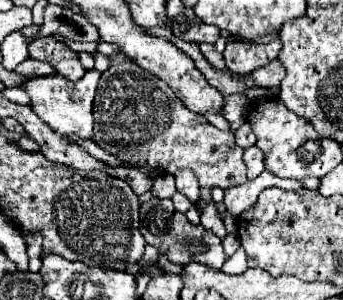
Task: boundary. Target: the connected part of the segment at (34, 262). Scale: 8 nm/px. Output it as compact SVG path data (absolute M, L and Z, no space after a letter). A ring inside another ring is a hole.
M38 233L24 235L28 243L29 271L38 273L40 271L40 251L42 251L42 239Z

